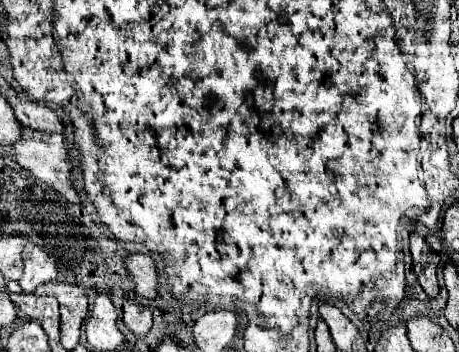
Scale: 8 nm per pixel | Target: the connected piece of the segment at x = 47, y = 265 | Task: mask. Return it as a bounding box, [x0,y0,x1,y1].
[18,242,58,294]

